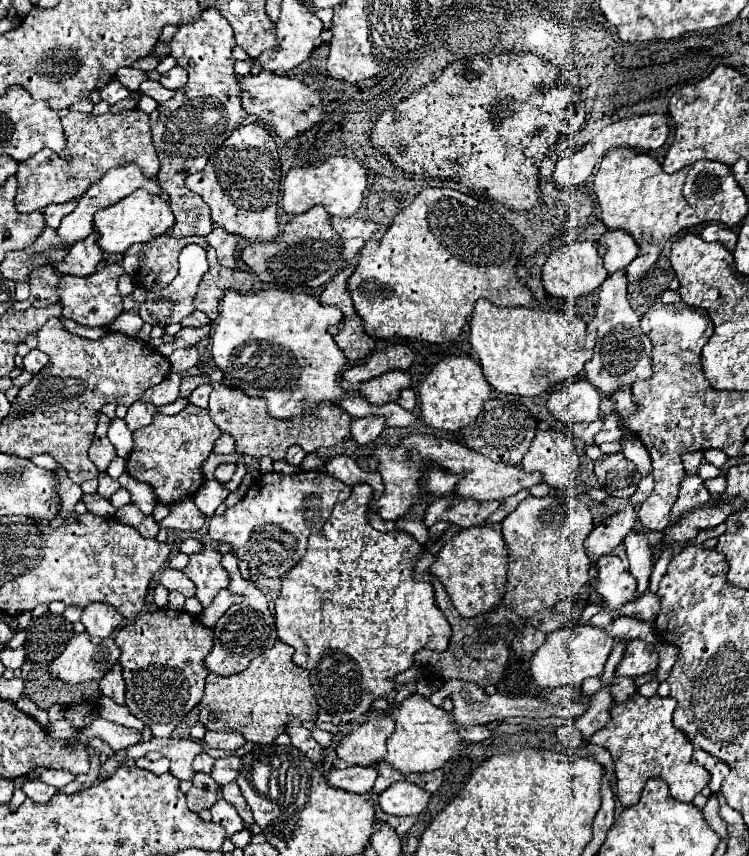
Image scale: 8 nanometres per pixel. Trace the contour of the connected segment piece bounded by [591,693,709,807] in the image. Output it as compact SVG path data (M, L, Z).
M635 693L625 703L613 705L611 723L591 737L593 743L605 747L611 757L615 757L615 775L619 785L617 799L623 807L633 807L635 803L639 803L641 789L651 777L661 777L669 785L671 797L683 803L691 803L703 791L703 787L707 787L707 769L691 763L693 745L685 737L685 733L673 725L675 705L677 703L671 697L641 697L639 693Z

